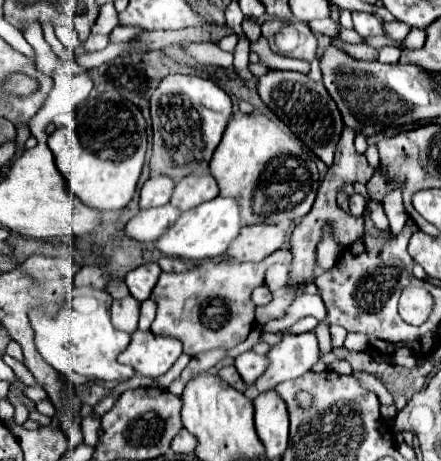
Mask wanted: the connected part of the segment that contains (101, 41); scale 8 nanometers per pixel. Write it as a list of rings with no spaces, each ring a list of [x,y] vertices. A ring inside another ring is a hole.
[[[90,34],[86,44],[84,44],[84,50],[86,52],[94,52],[94,50],[104,50],[106,46],[110,44],[110,38],[104,36],[104,34]]]

